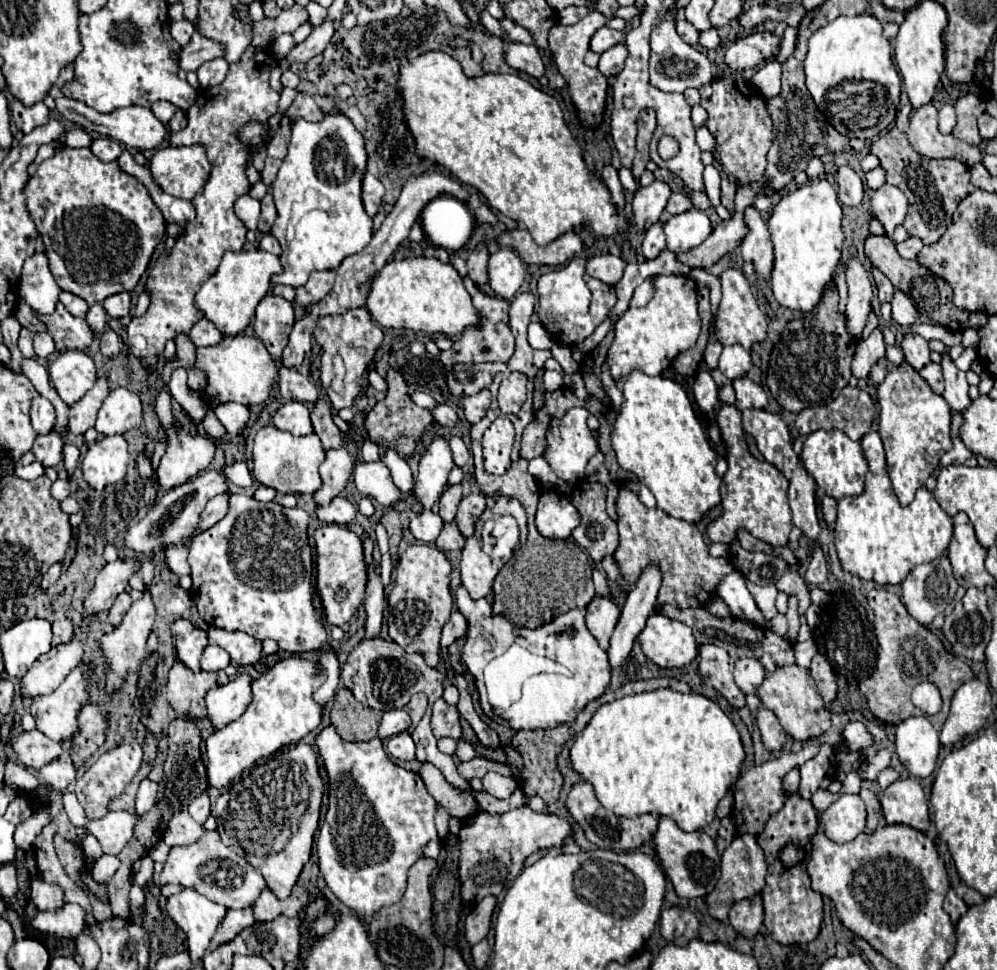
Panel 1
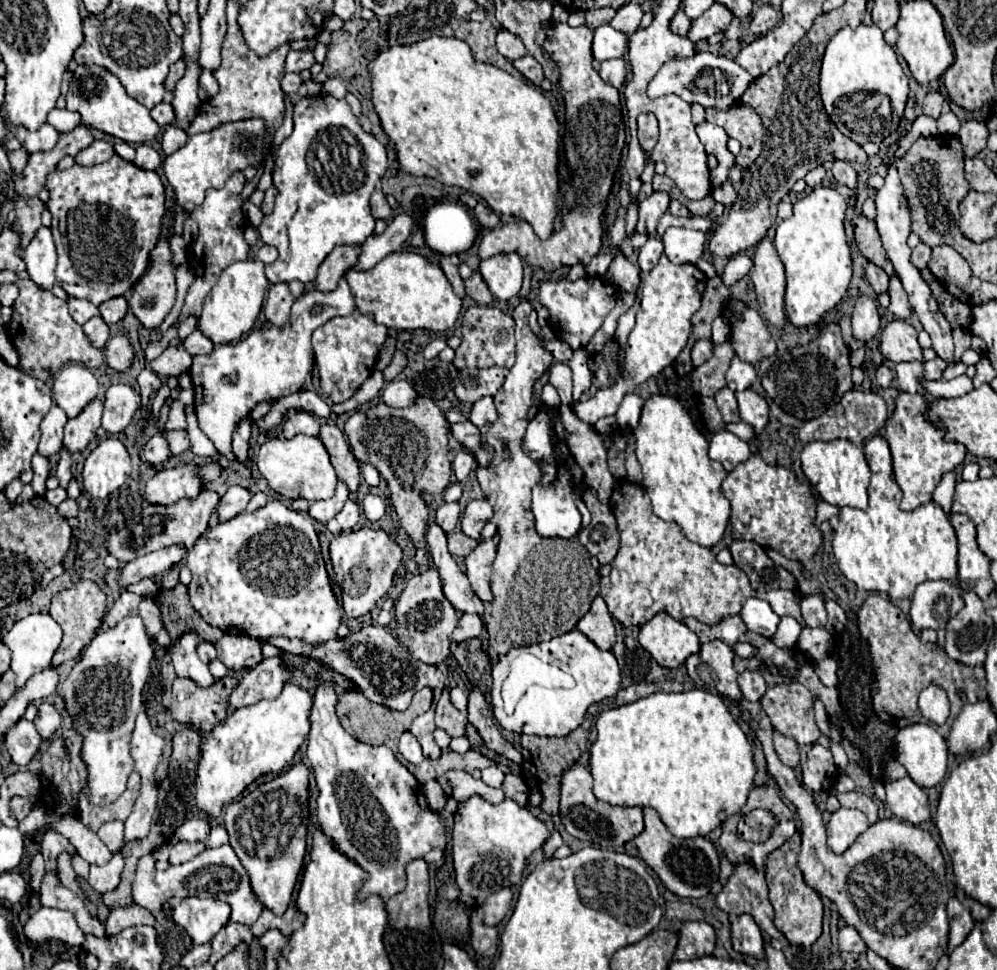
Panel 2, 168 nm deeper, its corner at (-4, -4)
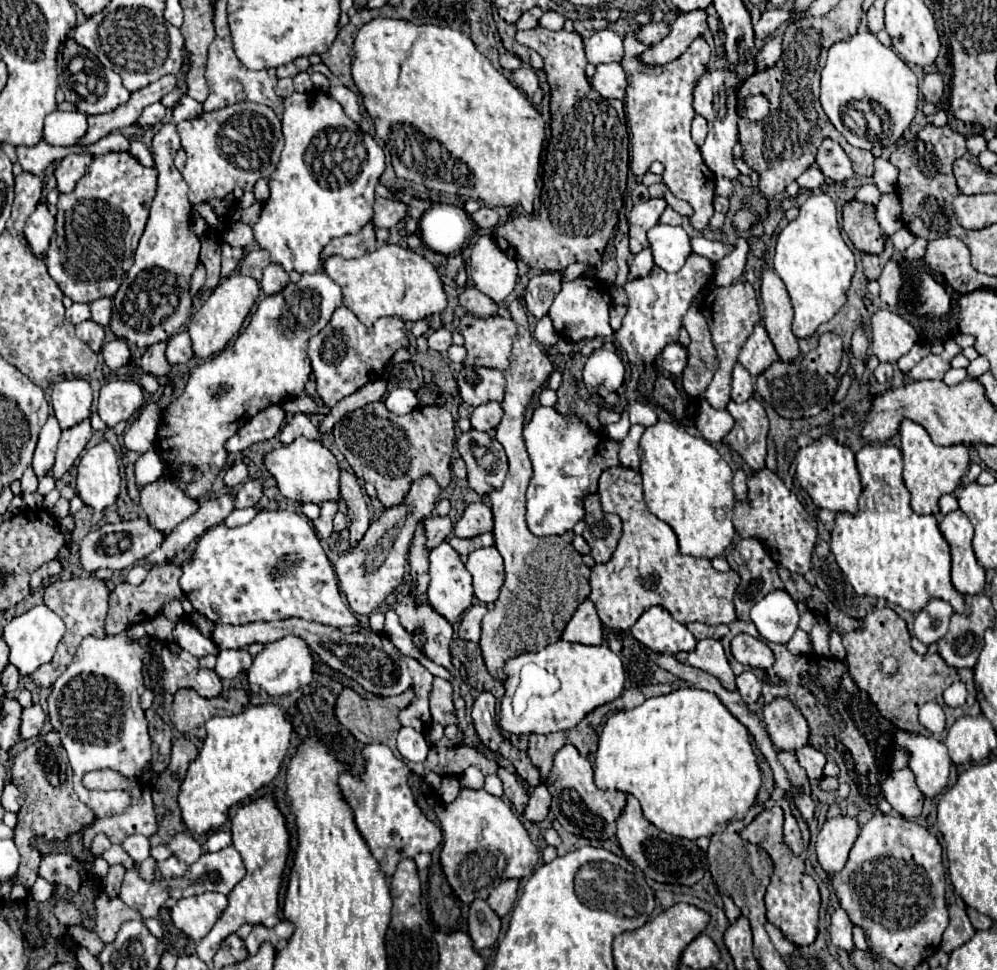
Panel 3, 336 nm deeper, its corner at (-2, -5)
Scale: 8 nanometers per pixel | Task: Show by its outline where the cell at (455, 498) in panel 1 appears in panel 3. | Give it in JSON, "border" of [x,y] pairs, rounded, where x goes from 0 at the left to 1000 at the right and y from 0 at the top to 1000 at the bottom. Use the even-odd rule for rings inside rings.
{"border":[[[429,532],[425,536],[427,551],[429,551],[429,565],[437,565],[453,551],[453,538],[449,532]]]}

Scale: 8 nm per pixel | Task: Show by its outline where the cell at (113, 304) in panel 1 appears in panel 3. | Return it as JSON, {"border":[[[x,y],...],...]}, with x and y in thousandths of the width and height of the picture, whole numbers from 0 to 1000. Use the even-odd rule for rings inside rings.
{"border":[[[100,307],[100,309],[94,309],[90,313],[90,320],[92,320],[92,330],[100,336],[108,336],[110,334],[110,328],[112,328],[112,307]]]}

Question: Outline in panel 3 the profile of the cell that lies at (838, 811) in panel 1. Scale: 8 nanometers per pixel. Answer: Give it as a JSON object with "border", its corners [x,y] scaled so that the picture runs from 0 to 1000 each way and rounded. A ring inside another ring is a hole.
{"border":[[[839,841],[828,845],[818,866],[818,880],[826,899],[845,897],[861,860],[863,849],[857,841]]]}

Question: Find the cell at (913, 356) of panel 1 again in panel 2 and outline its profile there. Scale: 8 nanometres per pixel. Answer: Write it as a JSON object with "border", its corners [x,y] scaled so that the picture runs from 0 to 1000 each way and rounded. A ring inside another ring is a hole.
{"border":[[[905,329],[891,333],[885,339],[883,364],[895,374],[905,372],[925,372],[925,358],[921,356],[919,339]]]}

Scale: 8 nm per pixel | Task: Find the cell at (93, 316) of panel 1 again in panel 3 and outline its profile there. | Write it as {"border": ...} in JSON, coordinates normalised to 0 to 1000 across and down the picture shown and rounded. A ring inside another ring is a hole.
{"border":[[[86,330],[82,334],[76,336],[76,346],[82,348],[94,363],[100,363],[102,355],[104,355],[104,338],[98,336],[92,330]]]}

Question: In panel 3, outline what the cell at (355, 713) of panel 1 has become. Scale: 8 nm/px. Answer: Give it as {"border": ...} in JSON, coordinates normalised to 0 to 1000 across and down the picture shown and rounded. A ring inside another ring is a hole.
{"border":[[[345,709],[343,715],[337,722],[337,740],[339,744],[363,767],[387,767],[391,773],[397,775],[397,759],[399,753],[403,751],[403,746],[399,744],[399,736],[411,726],[415,724],[417,715],[415,711],[409,711],[401,718],[393,718],[393,720],[383,720],[383,718],[375,718],[375,720],[363,720],[359,713],[355,713],[353,709]]]}

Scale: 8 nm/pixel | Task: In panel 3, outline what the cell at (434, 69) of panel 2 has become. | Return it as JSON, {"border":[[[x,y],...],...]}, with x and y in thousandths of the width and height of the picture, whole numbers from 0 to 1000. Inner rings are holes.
{"border":[[[379,19],[361,29],[355,41],[355,54],[353,80],[375,124],[377,138],[391,157],[397,181],[423,188],[433,196],[481,206],[491,214],[524,212],[528,221],[536,219],[548,126],[528,97],[499,74],[467,35],[433,25],[417,27],[407,21]]]}

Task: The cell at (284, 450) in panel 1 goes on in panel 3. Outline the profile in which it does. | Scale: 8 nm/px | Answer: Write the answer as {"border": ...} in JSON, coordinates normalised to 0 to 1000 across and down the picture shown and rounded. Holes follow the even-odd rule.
{"border":[[[297,452],[289,460],[275,462],[265,468],[265,480],[279,497],[279,505],[283,511],[295,518],[315,518],[323,520],[327,515],[341,515],[339,511],[339,476],[335,468],[321,456],[309,452]]]}

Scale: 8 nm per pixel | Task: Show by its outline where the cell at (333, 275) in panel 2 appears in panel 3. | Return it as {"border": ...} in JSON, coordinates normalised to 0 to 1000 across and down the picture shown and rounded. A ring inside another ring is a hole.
{"border":[[[367,231],[359,241],[343,243],[333,247],[323,258],[323,268],[331,264],[343,264],[343,266],[361,266],[369,260],[377,258],[377,245],[375,245],[375,231]]]}

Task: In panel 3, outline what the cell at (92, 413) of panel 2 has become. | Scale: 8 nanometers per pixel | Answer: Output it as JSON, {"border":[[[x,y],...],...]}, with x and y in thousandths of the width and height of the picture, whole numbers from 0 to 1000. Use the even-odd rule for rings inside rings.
{"border":[[[90,431],[86,435],[78,435],[78,439],[72,439],[70,443],[62,443],[62,452],[58,456],[58,468],[56,468],[56,478],[52,482],[54,493],[60,493],[80,470],[88,454],[92,452],[92,439]]]}

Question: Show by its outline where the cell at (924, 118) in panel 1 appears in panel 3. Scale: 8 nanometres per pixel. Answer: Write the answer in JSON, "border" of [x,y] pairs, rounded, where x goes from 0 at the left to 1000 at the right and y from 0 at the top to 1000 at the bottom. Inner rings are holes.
{"border":[[[929,76],[927,78],[927,82],[923,87],[923,95],[927,99],[927,105],[941,107],[943,99],[945,99],[945,93],[947,93],[947,87],[945,87],[943,76]]]}

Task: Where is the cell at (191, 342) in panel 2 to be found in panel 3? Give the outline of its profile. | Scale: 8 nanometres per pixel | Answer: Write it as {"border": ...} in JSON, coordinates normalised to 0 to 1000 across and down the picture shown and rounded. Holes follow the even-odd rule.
{"border":[[[181,342],[171,348],[169,359],[166,359],[166,369],[173,375],[187,375],[195,369],[195,361],[193,361],[193,353],[191,353],[189,342]]]}

